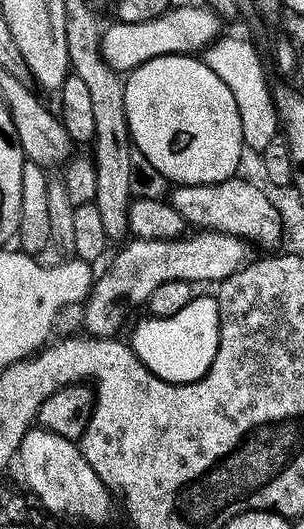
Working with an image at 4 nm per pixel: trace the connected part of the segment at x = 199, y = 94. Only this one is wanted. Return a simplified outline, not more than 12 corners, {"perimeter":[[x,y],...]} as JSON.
{"perimeter":[[192,54],[124,80],[132,146],[173,185],[234,178],[231,89]]}

